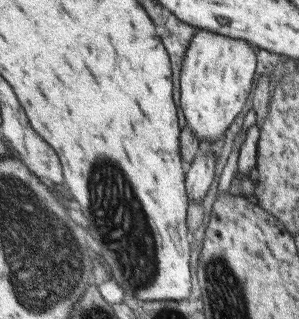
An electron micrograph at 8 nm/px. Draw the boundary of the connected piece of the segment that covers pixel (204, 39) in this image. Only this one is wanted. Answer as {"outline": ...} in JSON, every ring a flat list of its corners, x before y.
{"outline":[[202,28,195,30,180,65,178,87,185,124,198,141,205,140,209,144,216,141,234,122,236,114,244,108,244,100,254,80,254,68,258,68,254,53,255,50,248,46,248,42,221,36]]}

